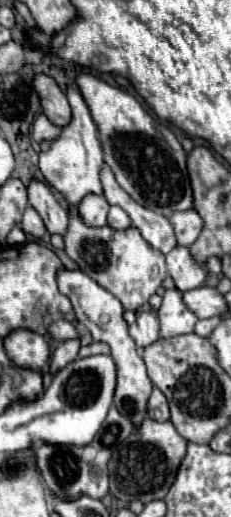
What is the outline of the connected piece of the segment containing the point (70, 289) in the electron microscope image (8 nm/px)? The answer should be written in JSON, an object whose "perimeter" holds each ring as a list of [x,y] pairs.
{"perimeter":[[[61,270],[57,274],[57,284],[59,284],[59,290],[65,296],[69,296],[73,310],[77,314],[77,322],[91,332],[95,342],[107,342],[111,346],[111,358],[115,360],[115,366],[117,366],[117,388],[115,388],[113,404],[119,408],[119,412],[127,414],[137,428],[147,412],[147,400],[149,400],[153,384],[145,372],[145,362],[137,354],[135,342],[127,332],[127,322],[123,318],[121,302],[109,290],[101,288],[95,280],[91,280],[81,270]]]}

